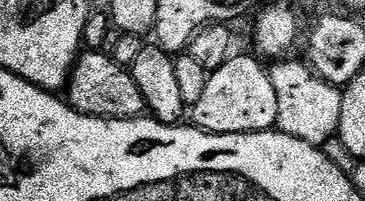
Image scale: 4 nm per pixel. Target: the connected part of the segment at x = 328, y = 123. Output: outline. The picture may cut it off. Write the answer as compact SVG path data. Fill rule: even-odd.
M280 60L271 67L270 73L274 92L278 96L278 120L276 126L279 133L289 134L312 146L323 147L337 137L342 116L343 93L332 83L321 78L307 61L288 62Z

